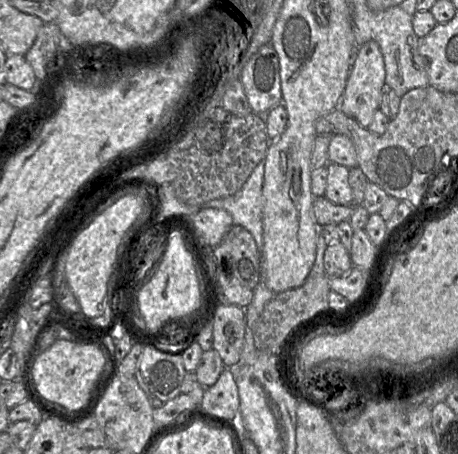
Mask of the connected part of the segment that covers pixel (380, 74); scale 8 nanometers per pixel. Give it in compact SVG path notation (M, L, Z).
M370 40L359 46L337 109L354 119L362 127L367 128L373 119L375 111L379 109L385 77L385 65L379 44L374 40Z

